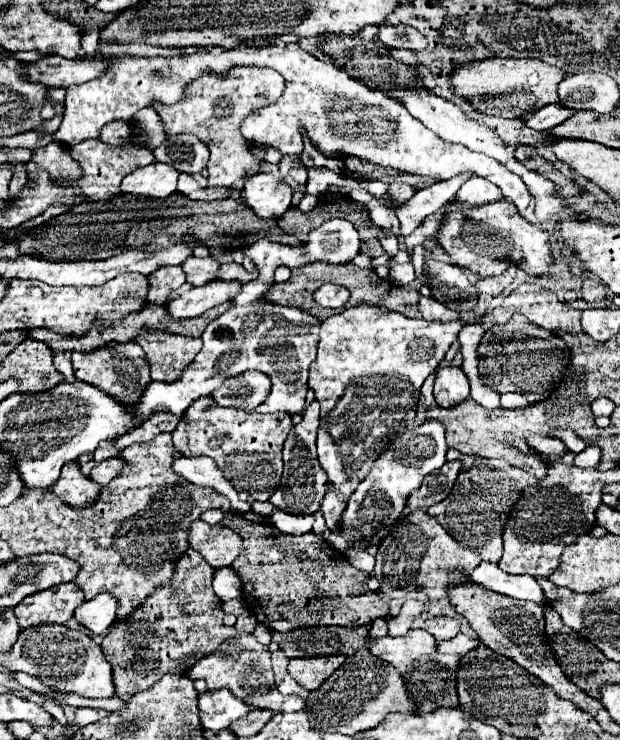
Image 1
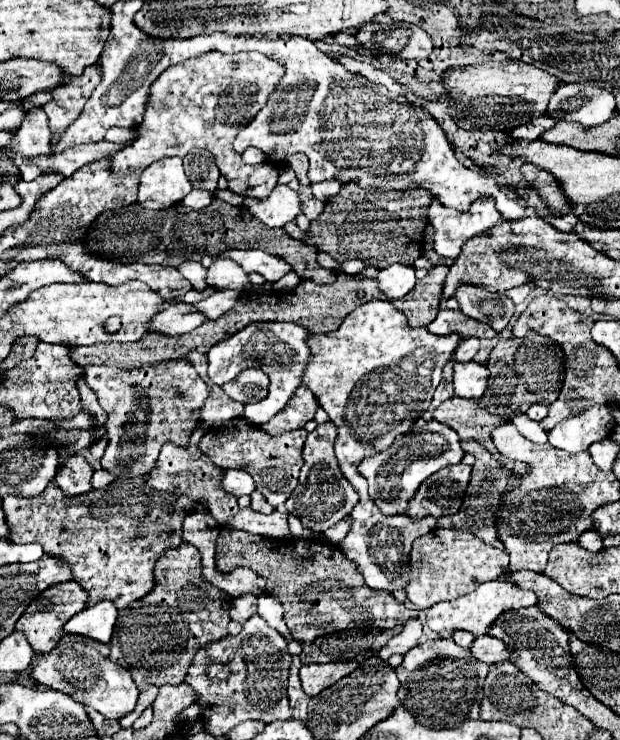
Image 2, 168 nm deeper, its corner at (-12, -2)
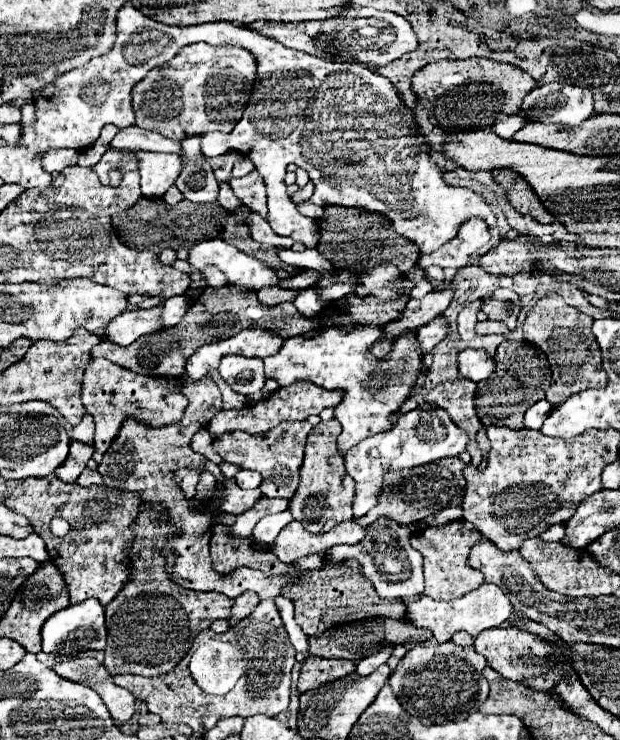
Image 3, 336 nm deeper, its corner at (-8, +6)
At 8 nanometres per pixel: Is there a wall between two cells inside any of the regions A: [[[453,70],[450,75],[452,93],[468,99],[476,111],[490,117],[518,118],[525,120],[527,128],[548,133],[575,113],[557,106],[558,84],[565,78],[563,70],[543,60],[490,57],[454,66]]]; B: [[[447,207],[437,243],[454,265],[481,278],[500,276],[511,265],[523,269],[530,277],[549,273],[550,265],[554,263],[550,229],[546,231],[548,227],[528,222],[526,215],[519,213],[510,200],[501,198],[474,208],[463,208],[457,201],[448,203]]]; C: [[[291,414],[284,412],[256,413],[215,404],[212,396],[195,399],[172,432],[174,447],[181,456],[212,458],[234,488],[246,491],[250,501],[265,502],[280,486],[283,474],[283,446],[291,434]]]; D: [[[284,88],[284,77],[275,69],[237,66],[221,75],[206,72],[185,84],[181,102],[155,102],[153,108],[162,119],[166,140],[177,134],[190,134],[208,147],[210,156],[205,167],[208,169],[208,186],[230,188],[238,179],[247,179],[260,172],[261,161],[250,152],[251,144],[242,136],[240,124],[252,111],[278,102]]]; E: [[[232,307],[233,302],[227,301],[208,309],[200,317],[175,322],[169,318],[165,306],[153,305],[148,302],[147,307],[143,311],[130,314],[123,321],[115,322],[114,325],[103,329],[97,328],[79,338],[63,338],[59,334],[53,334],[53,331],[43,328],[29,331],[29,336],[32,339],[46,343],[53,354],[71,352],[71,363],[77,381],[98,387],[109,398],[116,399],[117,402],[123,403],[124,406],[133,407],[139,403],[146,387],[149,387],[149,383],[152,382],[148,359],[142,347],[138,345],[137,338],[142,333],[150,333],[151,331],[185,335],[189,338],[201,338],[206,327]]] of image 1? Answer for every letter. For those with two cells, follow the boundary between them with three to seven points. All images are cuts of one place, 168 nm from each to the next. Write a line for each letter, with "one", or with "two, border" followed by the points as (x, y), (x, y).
A: two, border (556, 104), (550, 103), (534, 110), (525, 120)
B: one
C: one
D: one
E: two, border (135, 341), (104, 346), (89, 353), (71, 352)

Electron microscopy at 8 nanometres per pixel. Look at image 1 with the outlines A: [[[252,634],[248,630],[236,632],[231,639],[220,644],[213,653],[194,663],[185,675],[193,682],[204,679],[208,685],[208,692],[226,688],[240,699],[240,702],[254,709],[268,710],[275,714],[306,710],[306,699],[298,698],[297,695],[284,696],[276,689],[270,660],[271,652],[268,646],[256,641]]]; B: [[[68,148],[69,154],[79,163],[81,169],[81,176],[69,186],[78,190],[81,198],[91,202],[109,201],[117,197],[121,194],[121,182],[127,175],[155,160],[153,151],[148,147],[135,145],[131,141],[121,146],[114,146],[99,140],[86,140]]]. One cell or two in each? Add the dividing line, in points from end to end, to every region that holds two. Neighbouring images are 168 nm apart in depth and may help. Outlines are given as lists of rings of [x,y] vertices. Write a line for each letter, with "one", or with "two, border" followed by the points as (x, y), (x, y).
A: one
B: one

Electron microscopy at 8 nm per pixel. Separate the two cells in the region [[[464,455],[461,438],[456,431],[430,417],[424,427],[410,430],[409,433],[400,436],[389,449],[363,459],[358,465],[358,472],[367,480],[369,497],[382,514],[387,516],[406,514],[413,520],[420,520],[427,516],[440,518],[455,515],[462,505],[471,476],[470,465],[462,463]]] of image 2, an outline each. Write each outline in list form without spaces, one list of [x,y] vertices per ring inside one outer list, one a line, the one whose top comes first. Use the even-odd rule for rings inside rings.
[[[430,417],[422,428],[410,430],[397,438],[389,449],[368,457],[358,465],[358,472],[367,480],[367,489],[372,502],[382,514],[405,514],[408,502],[428,477],[448,466],[458,465],[465,455],[461,438],[454,429]]]
[[[460,462],[458,465],[448,466],[440,469],[440,472],[434,473],[424,481],[417,489],[414,497],[410,498],[405,514],[413,520],[420,520],[422,517],[432,516],[440,518],[443,516],[455,515],[462,505],[464,494],[471,476],[470,465]]]

